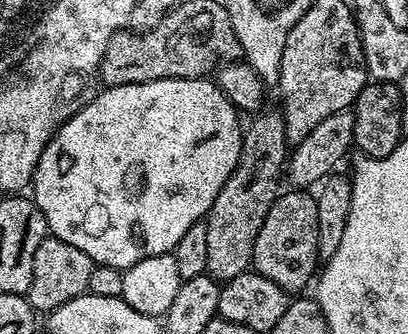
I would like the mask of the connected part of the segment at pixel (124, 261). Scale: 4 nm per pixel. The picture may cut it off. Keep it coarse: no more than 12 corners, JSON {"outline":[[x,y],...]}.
{"outline":[[207,78],[104,87],[35,167],[50,235],[174,253],[243,149]]}

